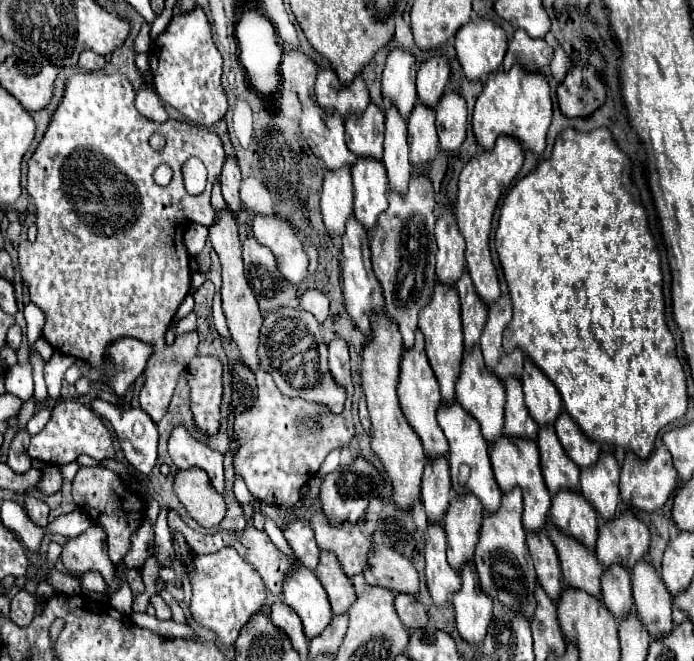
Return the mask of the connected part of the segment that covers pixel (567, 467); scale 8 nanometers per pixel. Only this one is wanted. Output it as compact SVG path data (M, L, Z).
M540 427L538 449L540 449L540 467L548 491L552 495L560 489L578 491L580 467L576 467L576 463L572 463L572 459L568 459L566 451L560 447L554 427Z

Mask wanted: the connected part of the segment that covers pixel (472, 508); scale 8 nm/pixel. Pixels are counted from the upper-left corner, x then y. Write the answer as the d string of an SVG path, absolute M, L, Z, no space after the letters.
M456 493L452 495L448 515L444 517L444 531L448 539L448 561L458 571L474 557L482 513L484 509L474 495L464 495L464 499L456 499Z

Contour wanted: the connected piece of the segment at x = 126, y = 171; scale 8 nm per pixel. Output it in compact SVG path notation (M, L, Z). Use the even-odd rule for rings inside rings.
M78 73L68 79L64 99L56 109L46 135L28 159L26 191L36 203L38 237L34 243L20 243L20 273L24 283L28 283L30 299L46 313L44 339L54 349L104 369L104 351L112 341L134 337L144 343L154 343L152 357L144 369L146 379L142 385L140 407L154 423L158 423L168 409L178 377L185 376L190 385L190 409L196 419L196 429L212 437L220 429L222 363L212 355L196 357L199 343L196 330L177 336L170 346L165 343L165 335L178 305L190 291L190 255L182 235L188 223L214 223L210 191L220 179L226 153L220 137L208 129L176 119L158 123L142 117L134 107L134 95L134 87L120 73ZM154 131L162 131L166 137L162 153L148 145ZM190 157L198 157L208 169L208 187L196 197L188 195L182 185L182 165ZM160 163L168 163L174 171L174 177L166 187L156 185L152 179L152 173Z

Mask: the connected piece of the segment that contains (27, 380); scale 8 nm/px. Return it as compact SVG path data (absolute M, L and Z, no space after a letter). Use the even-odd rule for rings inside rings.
M29 353L29 359L26 362L26 364L15 364L14 366L10 367L6 374L5 374L5 388L8 393L12 393L12 395L16 395L16 397L20 397L20 399L30 399L32 397L32 393L34 393L34 381L32 381L32 364L30 360L30 353Z

